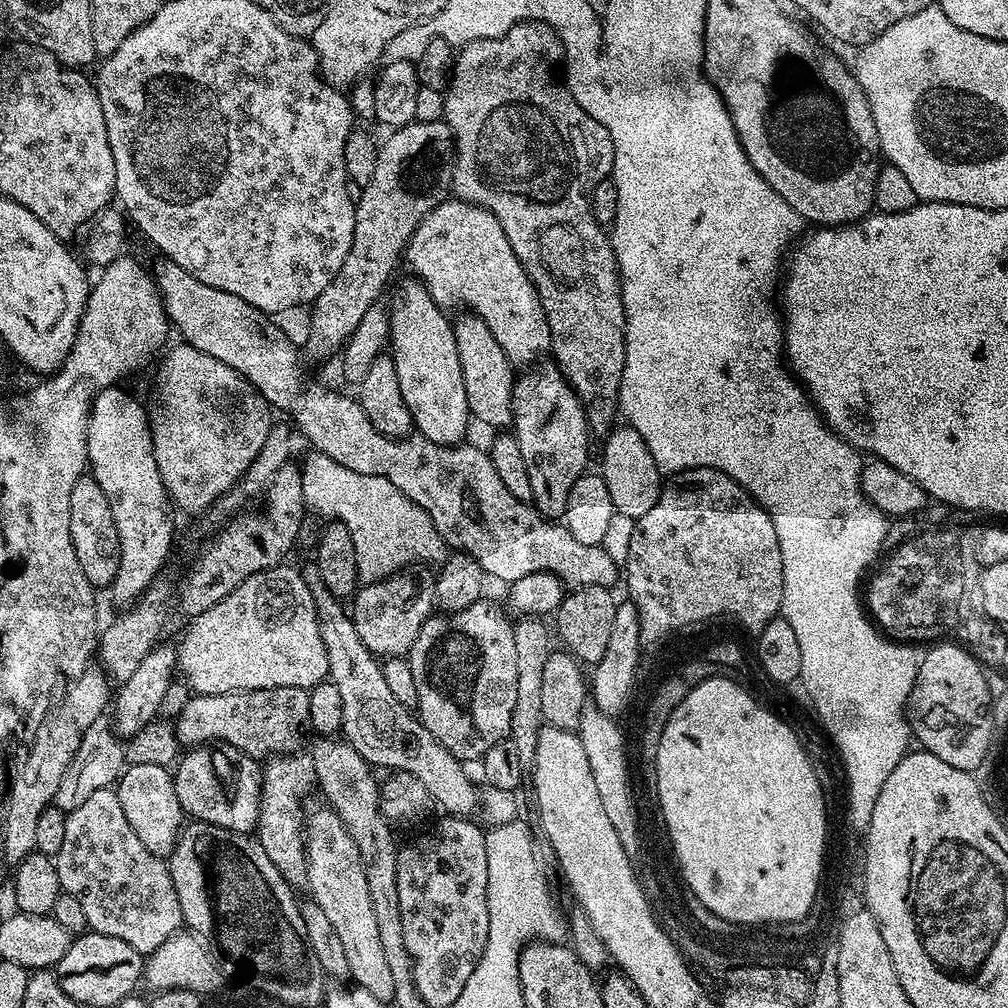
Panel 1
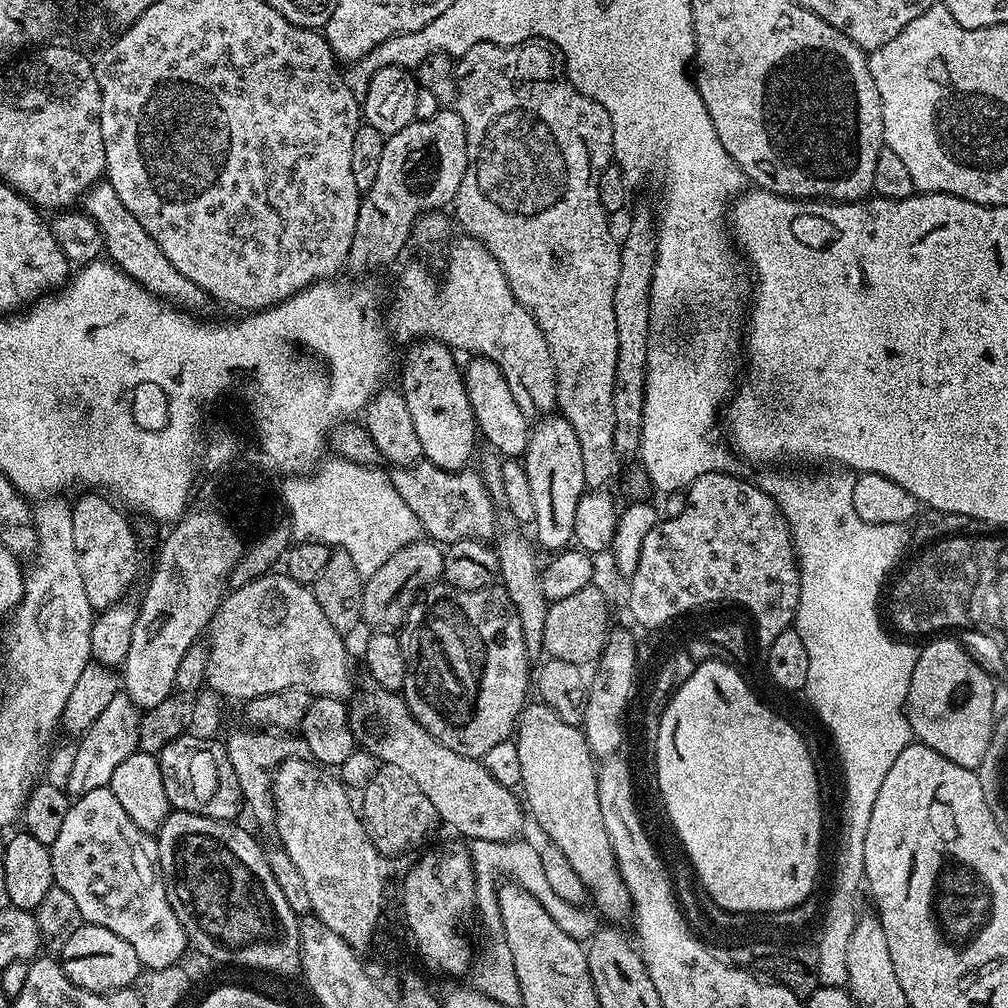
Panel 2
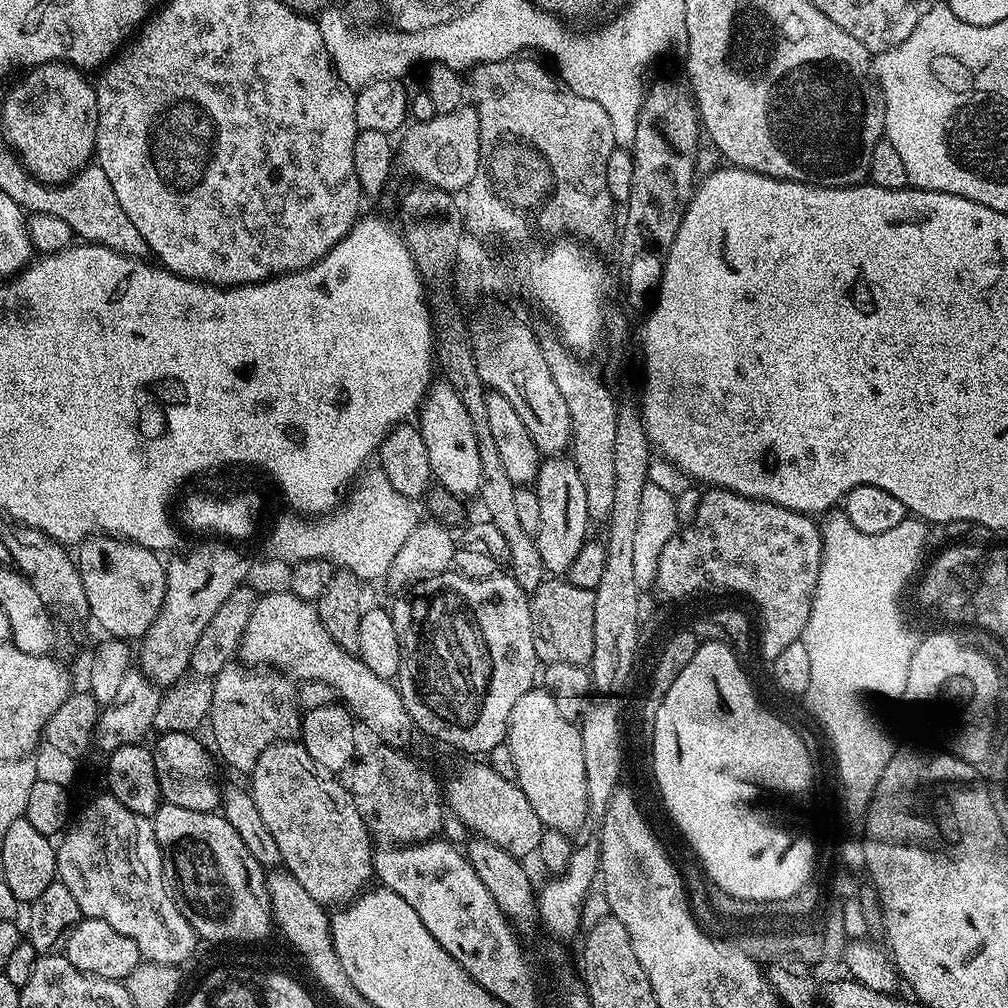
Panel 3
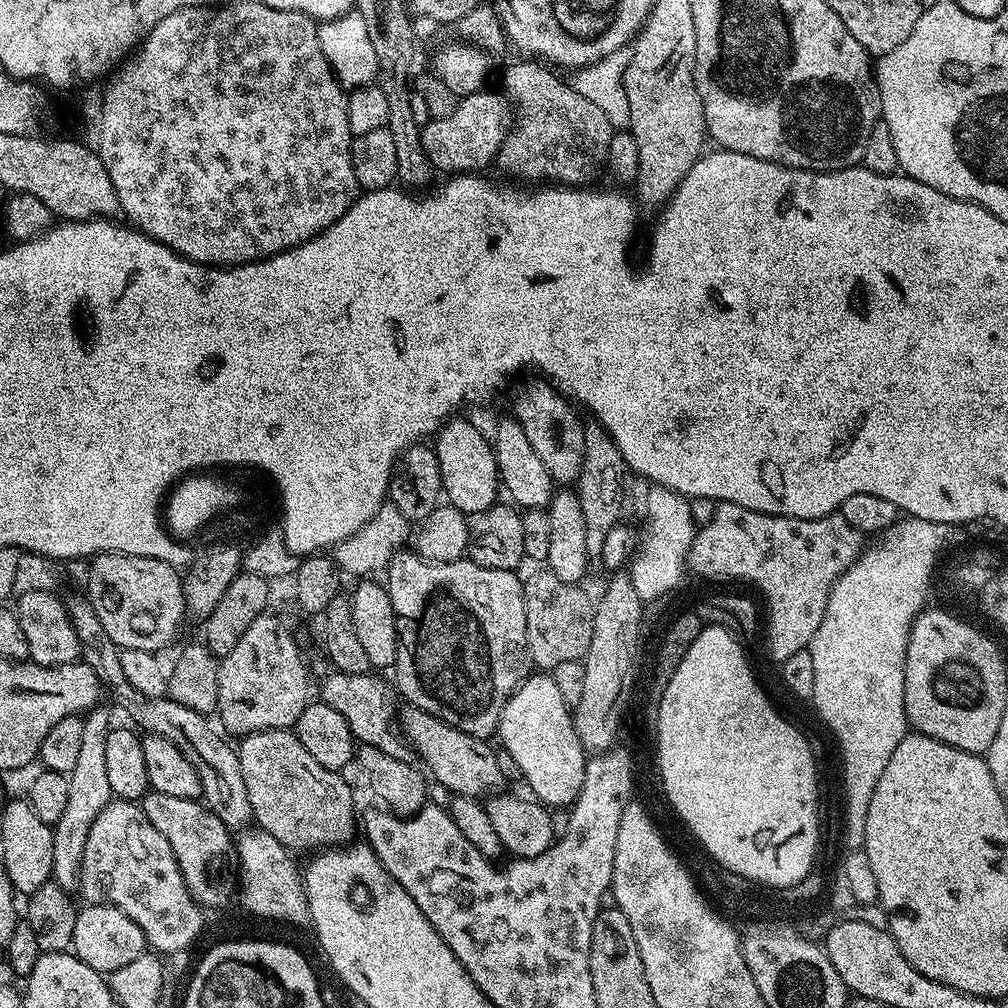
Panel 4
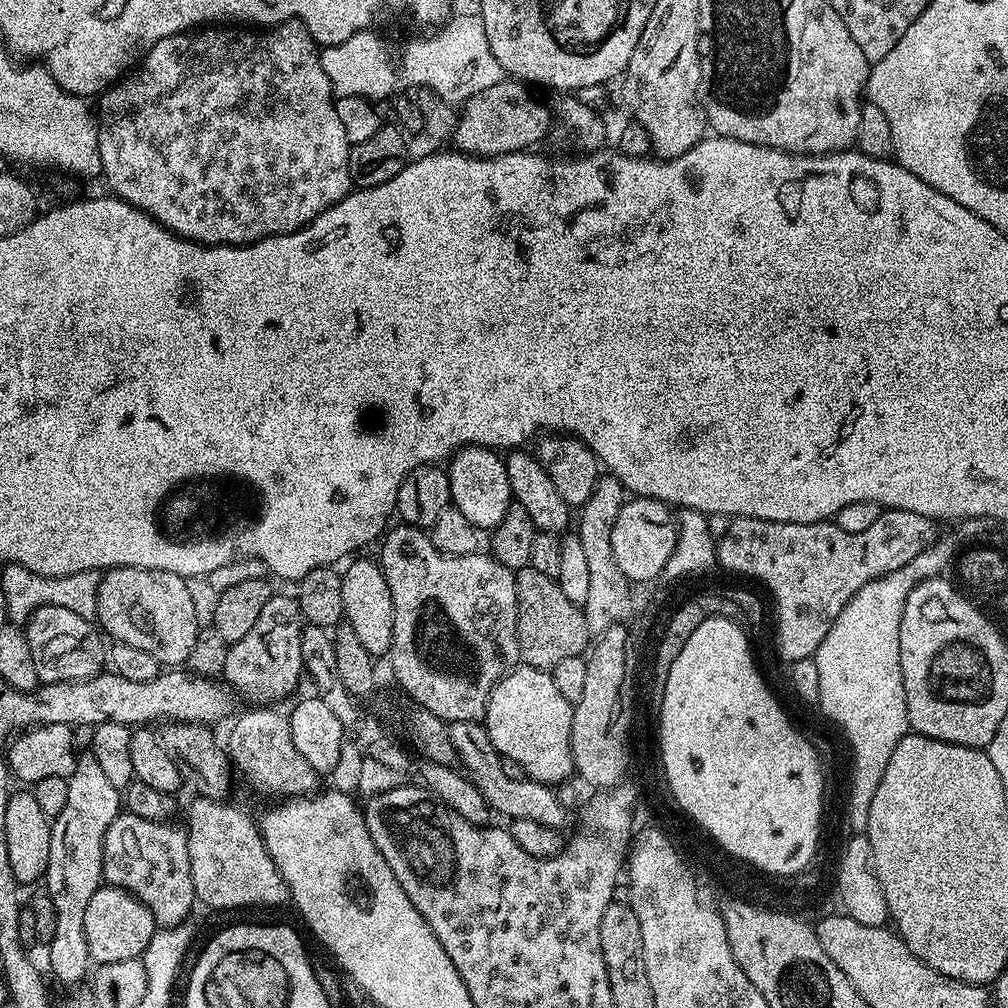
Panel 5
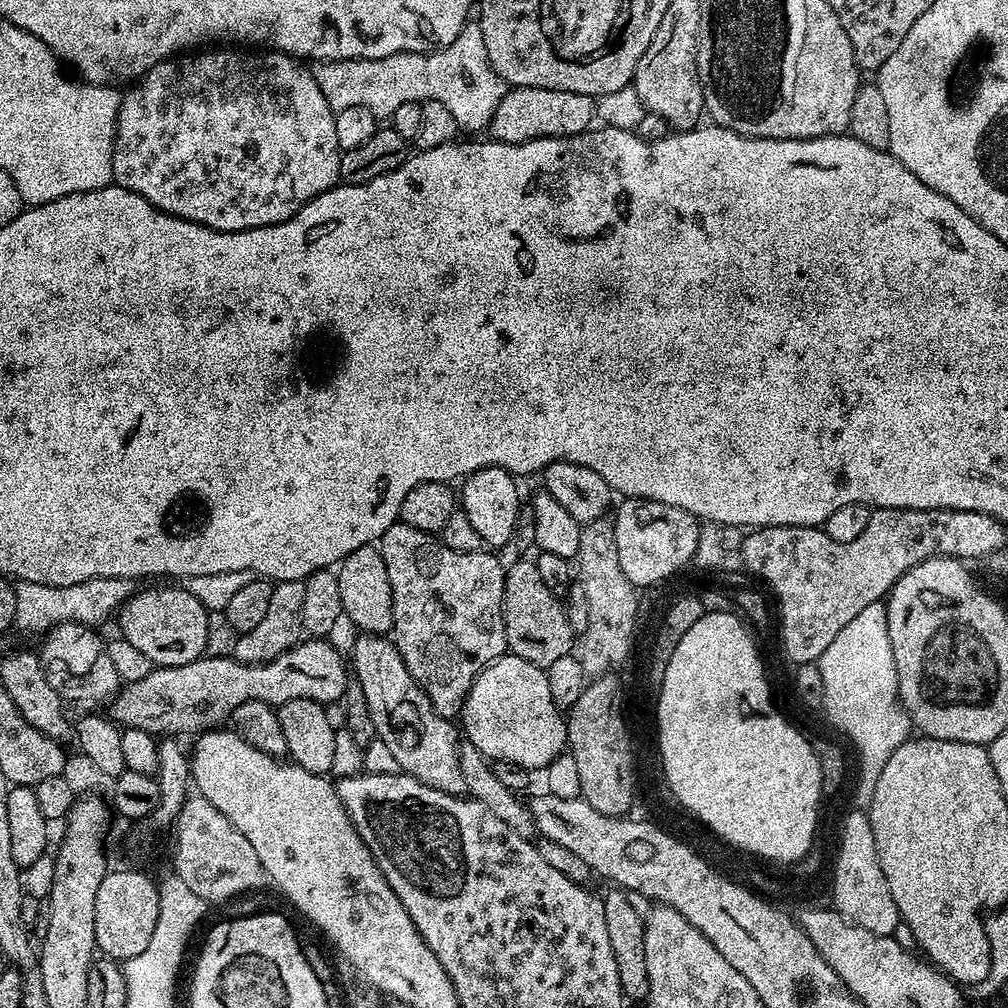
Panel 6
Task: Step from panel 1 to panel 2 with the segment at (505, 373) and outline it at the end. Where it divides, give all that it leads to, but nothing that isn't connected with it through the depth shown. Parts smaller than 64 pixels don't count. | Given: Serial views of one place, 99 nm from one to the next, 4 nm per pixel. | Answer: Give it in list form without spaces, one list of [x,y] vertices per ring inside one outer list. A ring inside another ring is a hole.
[[[483,358],[469,359],[469,364],[463,365],[464,385],[466,394],[470,398],[472,413],[476,419],[479,435],[489,444],[493,453],[504,458],[523,457],[528,445],[530,418],[522,414],[518,402],[514,402],[514,394],[510,394],[510,385],[502,376],[502,370],[494,362]]]

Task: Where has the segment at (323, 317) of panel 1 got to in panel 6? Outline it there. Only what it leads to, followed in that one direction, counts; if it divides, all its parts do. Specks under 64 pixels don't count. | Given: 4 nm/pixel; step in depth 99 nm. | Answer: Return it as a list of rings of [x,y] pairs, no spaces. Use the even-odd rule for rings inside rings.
[[[514,88],[505,91],[490,125],[491,139],[504,144],[525,144],[547,136],[580,136],[593,127],[596,120],[595,99],[586,94],[541,88]]]

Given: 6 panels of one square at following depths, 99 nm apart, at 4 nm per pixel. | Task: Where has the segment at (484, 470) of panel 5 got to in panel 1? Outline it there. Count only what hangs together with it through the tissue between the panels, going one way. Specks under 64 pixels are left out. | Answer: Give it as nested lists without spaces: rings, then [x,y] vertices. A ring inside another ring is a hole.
[[[407,278],[396,288],[390,303],[390,355],[398,370],[398,386],[402,386],[402,398],[412,415],[415,431],[430,442],[455,446],[465,439],[470,425],[470,413],[466,402],[466,385],[462,382],[462,362],[458,362],[458,342],[454,342],[453,321],[447,320],[445,309],[430,298],[426,286],[415,278]]]

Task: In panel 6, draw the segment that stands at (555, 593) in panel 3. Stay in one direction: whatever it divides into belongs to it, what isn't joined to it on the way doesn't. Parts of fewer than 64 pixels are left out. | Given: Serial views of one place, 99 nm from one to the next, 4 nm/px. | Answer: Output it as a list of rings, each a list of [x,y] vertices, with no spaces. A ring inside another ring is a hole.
[[[535,559],[516,560],[512,565],[507,565],[504,573],[502,610],[506,642],[511,655],[546,670],[550,662],[555,662],[573,651],[574,633],[564,613],[561,597],[555,596],[546,586],[546,582],[542,582]]]

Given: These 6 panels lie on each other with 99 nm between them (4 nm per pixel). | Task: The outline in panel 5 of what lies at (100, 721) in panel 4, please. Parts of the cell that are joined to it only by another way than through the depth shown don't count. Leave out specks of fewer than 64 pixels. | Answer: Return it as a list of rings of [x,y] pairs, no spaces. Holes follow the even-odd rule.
[[[90,754],[77,755],[74,774],[68,776],[69,792],[62,814],[52,820],[50,834],[50,862],[42,881],[46,893],[53,900],[57,925],[53,938],[46,945],[48,964],[64,984],[76,984],[90,972],[90,957],[86,946],[86,906],[102,886],[102,846],[110,822],[122,811],[121,789],[106,779],[98,767],[98,758]]]

